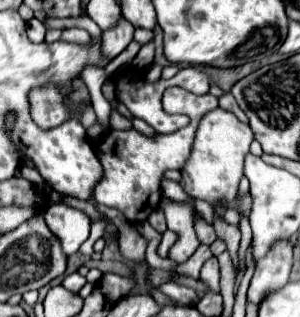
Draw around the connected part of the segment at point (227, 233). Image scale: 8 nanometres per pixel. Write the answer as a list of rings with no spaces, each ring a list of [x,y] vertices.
[[[214,213],[214,221],[213,227],[216,232],[218,238],[222,239],[226,245],[227,250],[229,251],[236,276],[238,275],[238,265],[239,265],[239,258],[238,258],[238,249],[241,240],[241,233],[239,228],[234,225],[230,225],[226,223],[224,220],[220,219],[216,213]]]

